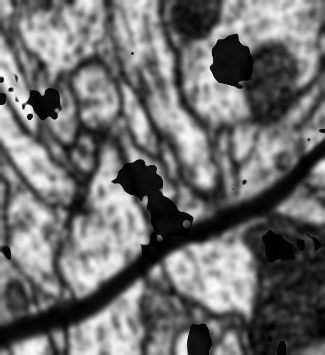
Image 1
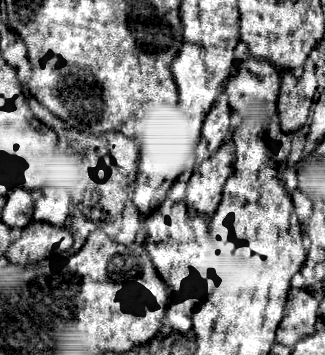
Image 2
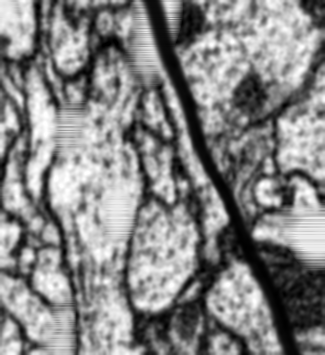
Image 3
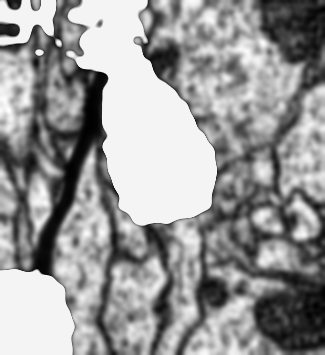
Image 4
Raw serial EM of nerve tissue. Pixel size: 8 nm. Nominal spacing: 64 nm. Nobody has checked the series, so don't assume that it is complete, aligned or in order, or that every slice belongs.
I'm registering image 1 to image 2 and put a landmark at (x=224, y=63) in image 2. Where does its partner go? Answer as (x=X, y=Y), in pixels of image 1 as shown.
(x=121, y=55)

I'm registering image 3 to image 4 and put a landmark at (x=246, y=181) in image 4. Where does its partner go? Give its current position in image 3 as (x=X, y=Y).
(x=247, y=153)

